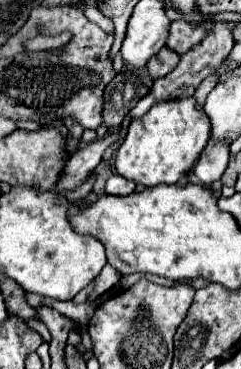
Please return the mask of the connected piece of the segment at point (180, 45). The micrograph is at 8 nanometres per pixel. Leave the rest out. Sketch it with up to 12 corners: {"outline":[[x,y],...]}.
{"outline":[[171,21],[165,47],[183,55],[205,39],[213,21]]}

